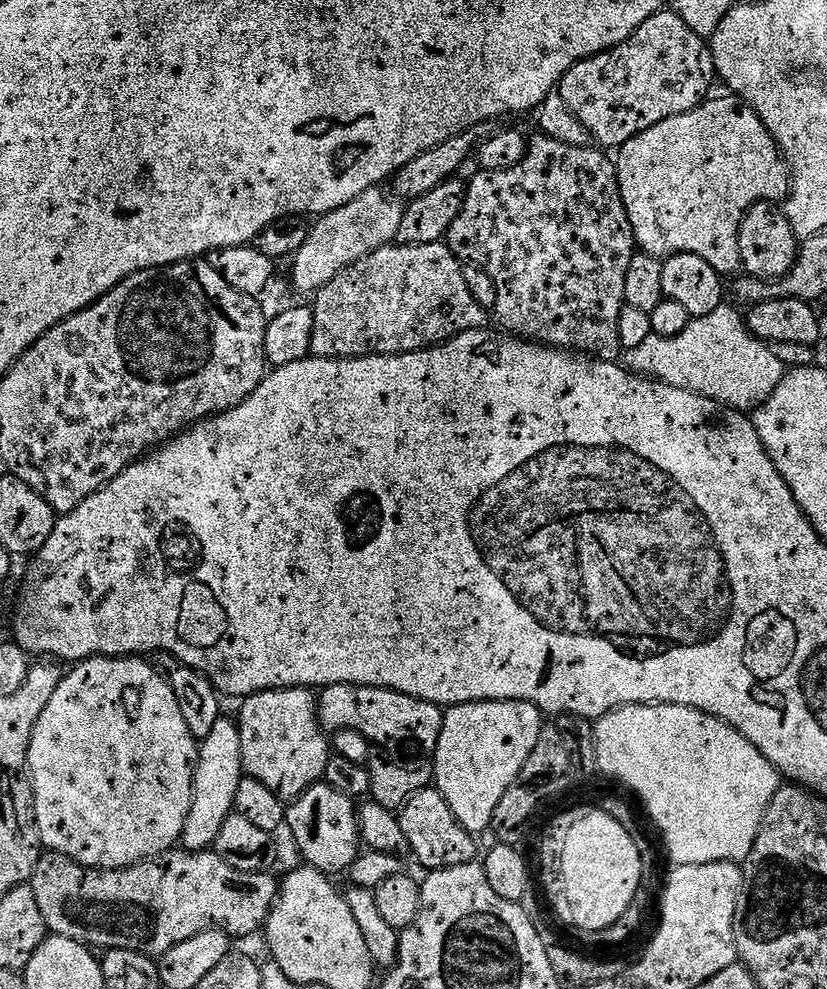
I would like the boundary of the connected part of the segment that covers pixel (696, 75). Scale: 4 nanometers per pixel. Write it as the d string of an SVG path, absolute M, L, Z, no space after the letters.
M665 10L654 13L649 20L642 22L642 26L634 30L629 40L611 52L599 52L598 55L575 64L561 78L558 95L575 114L576 121L584 127L585 133L591 139L593 136L601 149L618 150L630 138L650 130L650 126L658 126L658 122L686 114L704 103L709 95L708 72L710 76L710 60L706 55L705 41L694 34L674 10Z

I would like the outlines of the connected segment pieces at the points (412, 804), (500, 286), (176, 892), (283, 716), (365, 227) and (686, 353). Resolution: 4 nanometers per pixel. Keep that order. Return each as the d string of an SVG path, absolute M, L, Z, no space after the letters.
M425 790L411 796L399 809L400 835L403 843L408 844L412 856L424 867L424 870L453 868L459 864L470 864L477 859L476 844L471 835L465 832L455 820L444 799L435 790Z
M551 140L549 144L528 145L528 152L522 162L513 168L501 172L477 171L472 181L467 181L464 193L464 205L454 218L446 237L446 243L457 261L465 265L480 268L494 282L496 291L496 306L494 315L505 333L525 342L543 344L549 348L567 350L573 354L583 354L589 358L616 362L621 359L622 349L618 338L618 318L621 308L625 307L624 291L626 290L626 270L630 270L632 257L637 255L636 239L620 197L620 187L616 181L616 165L607 160L603 151L595 147L563 144Z
M173 850L162 856L153 856L129 868L81 868L65 856L45 855L34 870L30 887L42 910L45 929L49 933L87 944L96 950L121 948L140 952L149 958L164 956L178 942L194 938L194 934L216 929L229 938L252 936L263 929L278 895L278 880L267 876L267 871L235 872L218 858L215 851L205 850L189 854Z
M277 688L275 692L255 692L243 701L238 715L240 742L242 744L242 762L245 773L271 790L285 802L291 802L301 796L313 784L324 779L324 771L330 759L330 740L322 731L316 714L317 701L313 693L306 688Z
M377 186L358 194L354 202L346 202L333 212L319 217L309 227L306 242L291 257L292 284L300 292L315 294L344 268L356 264L364 256L376 252L380 248L391 245L398 234L398 222L402 222L404 208L396 205L395 199L388 200L383 187Z
M721 306L710 314L689 319L686 330L682 330L682 334L674 338L651 336L646 338L646 342L642 342L642 346L627 349L623 353L622 364L629 372L641 378L651 378L661 384L669 384L672 388L693 392L725 409L748 414L767 402L786 375L783 362L772 352L775 351L769 345L749 332L741 313L739 316L734 309Z

